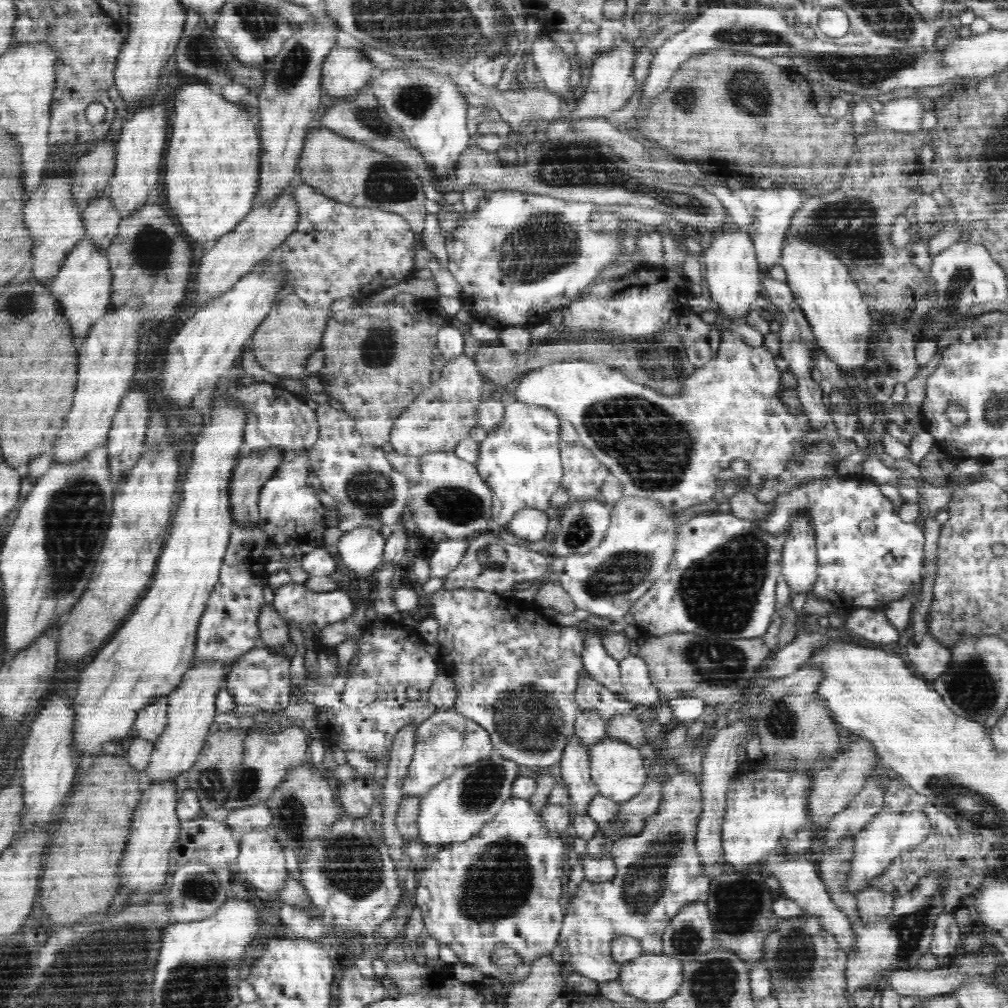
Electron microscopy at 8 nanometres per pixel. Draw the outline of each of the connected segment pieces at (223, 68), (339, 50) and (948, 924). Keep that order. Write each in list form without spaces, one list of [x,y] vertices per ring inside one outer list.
[[[197,20],[192,32],[190,32],[188,36],[182,36],[180,38],[176,50],[173,53],[178,68],[180,68],[184,74],[190,74],[190,76],[198,76],[198,78],[202,78],[202,80],[208,80],[212,92],[218,92],[218,88],[220,88],[220,86],[226,86],[228,82],[236,82],[236,84],[240,84],[240,86],[252,88],[252,90],[258,92],[258,94],[263,92],[262,86],[264,86],[265,78],[264,74],[260,72],[260,68],[248,68],[248,66],[240,64],[240,62],[228,52],[226,44],[216,36],[214,28],[210,28],[207,22],[204,24],[202,20]]]
[[[338,45],[323,65],[321,85],[329,96],[343,99],[366,86],[375,70],[365,54],[356,48]]]
[[[943,911],[934,924],[930,952],[942,961],[954,957],[962,947],[964,931],[958,927],[953,912]]]

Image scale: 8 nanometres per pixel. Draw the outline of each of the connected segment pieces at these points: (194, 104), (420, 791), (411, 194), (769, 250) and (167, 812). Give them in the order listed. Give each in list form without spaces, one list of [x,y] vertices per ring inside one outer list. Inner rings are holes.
[[[188,82],[186,86],[180,86],[180,90],[176,94],[176,101],[171,109],[174,111],[174,116],[170,116],[172,136],[170,136],[170,142],[168,142],[168,148],[166,148],[166,174],[164,174],[168,205],[170,205],[170,210],[174,211],[174,215],[178,217],[178,223],[182,225],[182,231],[194,240],[199,250],[204,250],[206,246],[214,244],[222,235],[228,234],[255,205],[259,186],[258,176],[261,174],[261,135],[258,136],[260,134],[258,126],[252,124],[252,120],[248,118],[248,112],[242,112],[236,104],[224,100],[220,94],[216,96],[216,94],[208,92],[208,86],[200,84],[200,82]]]
[[[454,708],[437,709],[415,732],[415,751],[402,784],[404,798],[423,798],[441,780],[449,777],[455,768],[474,764],[494,750],[490,733],[470,717],[462,716]]]
[[[322,126],[309,130],[303,150],[297,160],[299,184],[309,184],[319,193],[351,207],[366,207],[394,212],[408,221],[414,232],[411,251],[421,248],[421,233],[424,228],[424,206],[427,198],[423,182],[403,162],[370,148],[367,144],[349,139]]]
[[[702,183],[696,185],[710,191],[727,209],[729,216],[734,219],[738,225],[744,225],[750,231],[754,243],[754,250],[758,259],[759,269],[765,274],[770,273],[770,269],[776,264],[776,260],[782,254],[783,240],[786,230],[790,226],[793,214],[796,214],[803,205],[803,194],[795,186],[786,186],[786,188],[762,189],[752,187],[751,189],[730,190],[721,184]]]
[[[152,784],[134,814],[132,832],[130,832],[130,856],[126,856],[126,890],[138,890],[138,894],[166,891],[170,876],[168,858],[171,848],[177,841],[180,819],[176,816],[176,784]]]

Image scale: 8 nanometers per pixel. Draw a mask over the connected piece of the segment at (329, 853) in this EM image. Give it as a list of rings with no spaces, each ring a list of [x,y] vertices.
[[[344,816],[330,826],[322,839],[306,843],[305,852],[297,857],[300,885],[310,895],[314,910],[308,912],[297,906],[278,904],[282,906],[280,920],[290,926],[296,938],[316,940],[330,930],[346,929],[372,934],[393,916],[394,908],[400,904],[402,888],[388,845],[366,817]]]

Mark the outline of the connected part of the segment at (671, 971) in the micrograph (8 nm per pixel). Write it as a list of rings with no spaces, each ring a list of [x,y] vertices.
[[[642,954],[620,965],[622,972],[616,978],[622,989],[636,999],[646,1002],[669,1000],[684,982],[682,961],[665,955]]]

